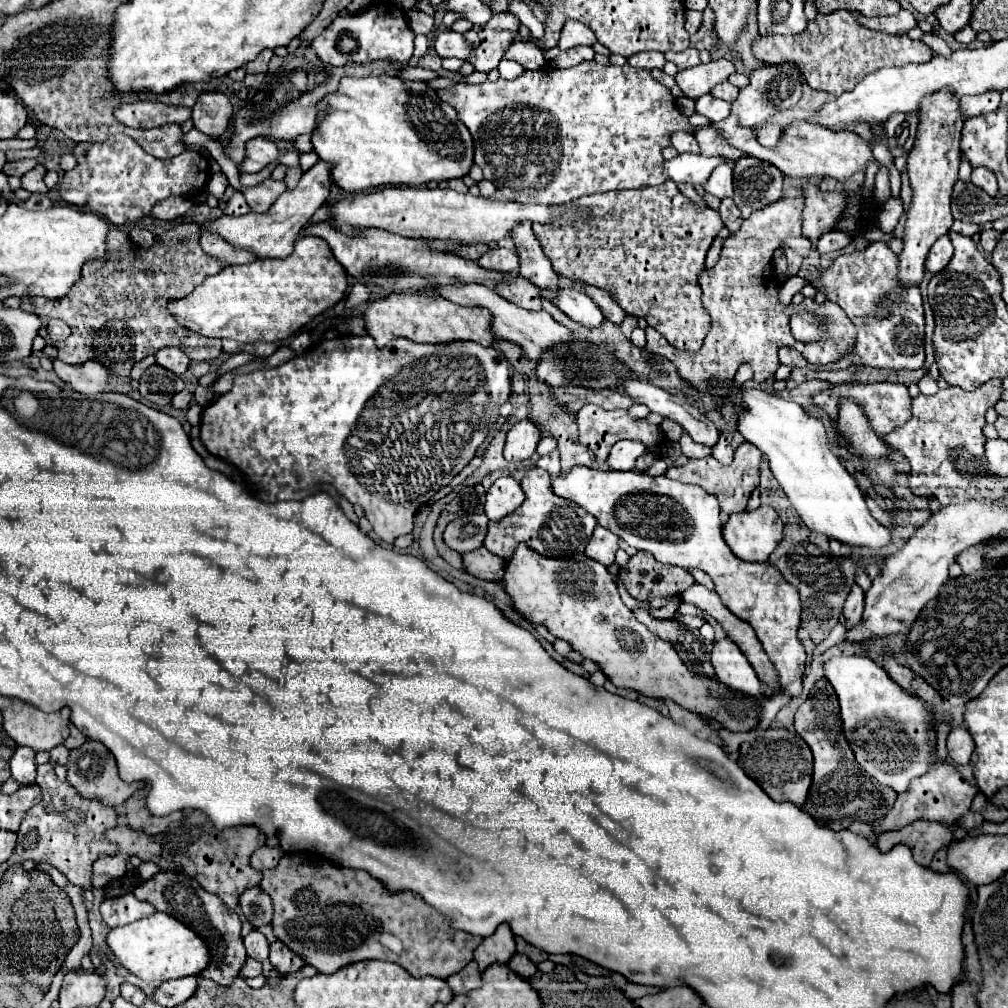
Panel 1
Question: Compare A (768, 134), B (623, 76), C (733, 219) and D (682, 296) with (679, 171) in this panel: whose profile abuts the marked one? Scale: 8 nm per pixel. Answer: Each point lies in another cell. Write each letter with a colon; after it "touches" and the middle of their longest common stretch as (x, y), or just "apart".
A: apart
B: touches (665, 170)
C: apart
D: touches (673, 181)

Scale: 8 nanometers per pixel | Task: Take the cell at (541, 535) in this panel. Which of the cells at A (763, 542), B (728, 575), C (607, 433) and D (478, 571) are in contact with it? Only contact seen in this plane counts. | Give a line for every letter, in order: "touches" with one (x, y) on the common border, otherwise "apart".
A: apart
B: touches (573, 502)
C: apart
D: touches (494, 553)

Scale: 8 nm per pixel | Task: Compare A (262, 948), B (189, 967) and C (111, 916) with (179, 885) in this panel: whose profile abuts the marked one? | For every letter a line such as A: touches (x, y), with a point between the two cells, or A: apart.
A: touches (245, 947)
B: touches (194, 931)
C: touches (144, 901)

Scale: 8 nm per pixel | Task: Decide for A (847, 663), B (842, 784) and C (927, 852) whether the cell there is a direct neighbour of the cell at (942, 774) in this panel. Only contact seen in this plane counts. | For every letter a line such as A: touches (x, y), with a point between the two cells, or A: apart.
A: touches (917, 777)
B: touches (889, 811)
C: touches (915, 821)

